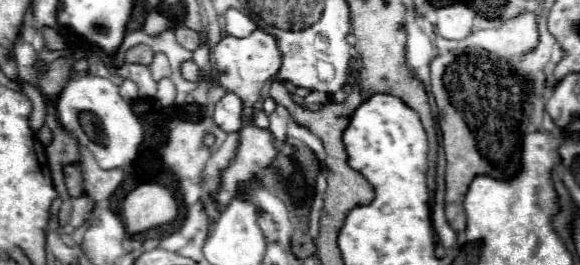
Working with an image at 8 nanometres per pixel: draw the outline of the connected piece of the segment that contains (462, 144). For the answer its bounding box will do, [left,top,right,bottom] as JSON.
[431,52,503,232]

